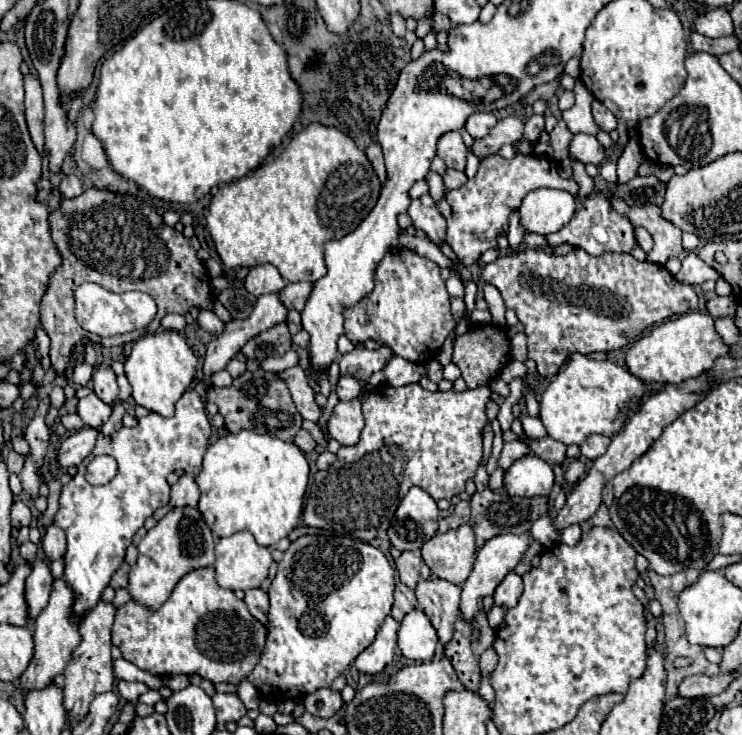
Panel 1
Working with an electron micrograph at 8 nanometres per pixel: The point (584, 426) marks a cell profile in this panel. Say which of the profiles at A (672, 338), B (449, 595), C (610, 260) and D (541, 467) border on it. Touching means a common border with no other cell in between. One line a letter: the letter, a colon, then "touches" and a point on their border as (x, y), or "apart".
A: touches (639, 378)
B: apart
C: touches (576, 352)
D: apart

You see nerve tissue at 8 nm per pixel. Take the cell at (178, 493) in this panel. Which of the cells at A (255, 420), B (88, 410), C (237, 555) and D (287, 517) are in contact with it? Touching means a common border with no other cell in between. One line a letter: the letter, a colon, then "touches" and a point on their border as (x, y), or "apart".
A: apart
B: apart
C: apart
D: touches (199, 490)

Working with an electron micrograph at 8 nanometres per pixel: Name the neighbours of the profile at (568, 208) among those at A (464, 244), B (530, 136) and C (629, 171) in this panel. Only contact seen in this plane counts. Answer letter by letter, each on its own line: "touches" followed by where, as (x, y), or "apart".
A: touches (548, 187)
B: apart
C: apart

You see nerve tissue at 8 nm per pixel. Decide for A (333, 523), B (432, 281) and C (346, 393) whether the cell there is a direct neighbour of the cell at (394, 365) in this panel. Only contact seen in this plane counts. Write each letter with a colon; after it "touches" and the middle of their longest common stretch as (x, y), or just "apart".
A: touches (400, 385)
B: touches (407, 360)
C: apart

